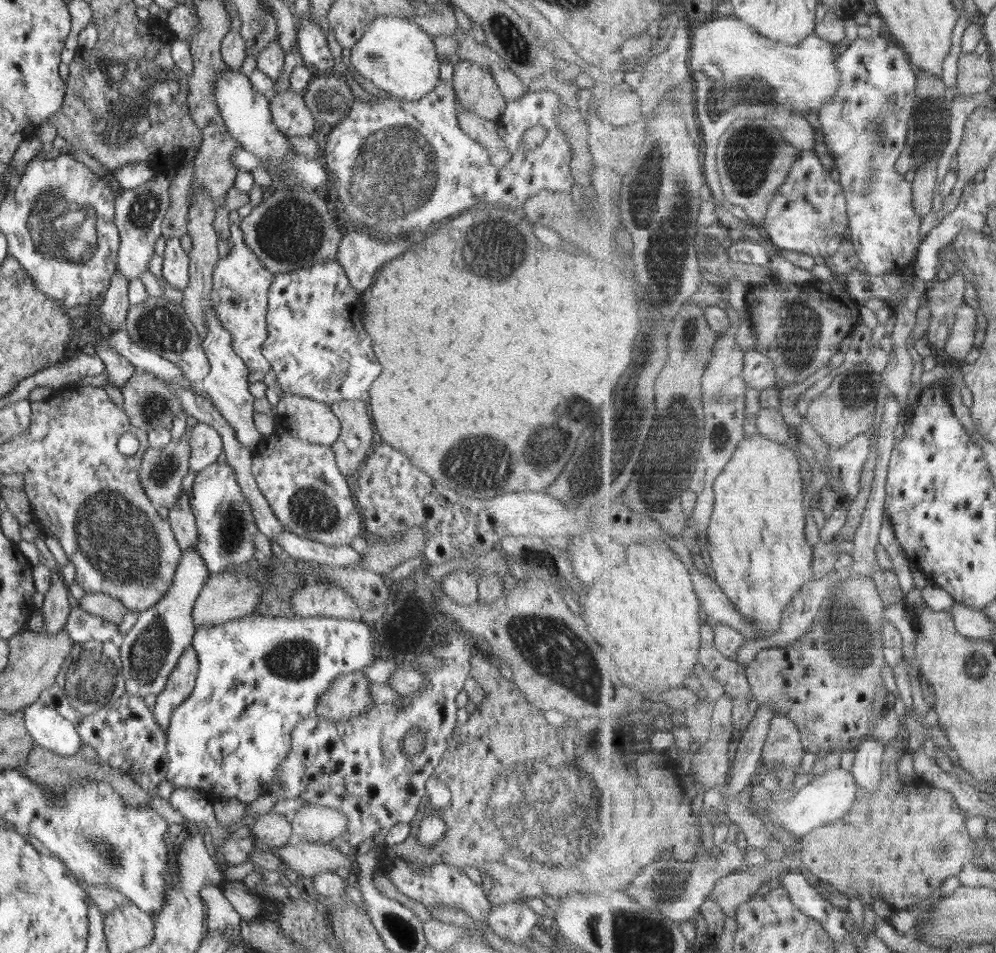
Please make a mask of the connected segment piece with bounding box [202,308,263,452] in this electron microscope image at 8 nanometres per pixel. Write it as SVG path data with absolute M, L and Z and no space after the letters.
M210 308L204 314L204 317L206 317L206 325L208 325L208 334L202 341L202 348L211 366L210 372L203 378L204 394L211 399L218 413L231 425L236 436L235 440L238 440L242 447L253 452L259 446L263 437L256 429L253 420L253 403L255 399L249 392L248 374L250 370L232 348L232 336L224 328L224 324L220 324L220 320L216 316L216 310Z

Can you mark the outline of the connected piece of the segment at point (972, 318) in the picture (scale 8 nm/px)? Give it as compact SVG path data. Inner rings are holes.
M964 303L962 310L958 310L958 320L946 352L956 358L970 356L976 346L976 335L978 336L978 310Z

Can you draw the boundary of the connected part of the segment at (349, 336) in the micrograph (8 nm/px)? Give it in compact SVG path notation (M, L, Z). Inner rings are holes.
M336 258L274 277L266 310L268 336L261 353L276 373L278 389L328 405L340 400L368 400L368 388L380 374L380 364L372 352L372 342L360 320L359 310L354 308L360 300L360 293L352 288Z

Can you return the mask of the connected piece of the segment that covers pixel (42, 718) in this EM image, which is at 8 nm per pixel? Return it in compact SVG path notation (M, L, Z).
M41 700L24 708L24 724L36 745L62 756L81 752L82 738L76 726Z

